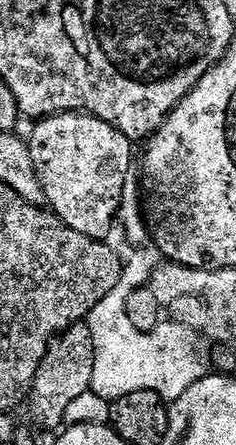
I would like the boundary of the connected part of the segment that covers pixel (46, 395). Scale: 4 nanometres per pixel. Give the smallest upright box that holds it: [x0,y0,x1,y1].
[29,323,93,429]

